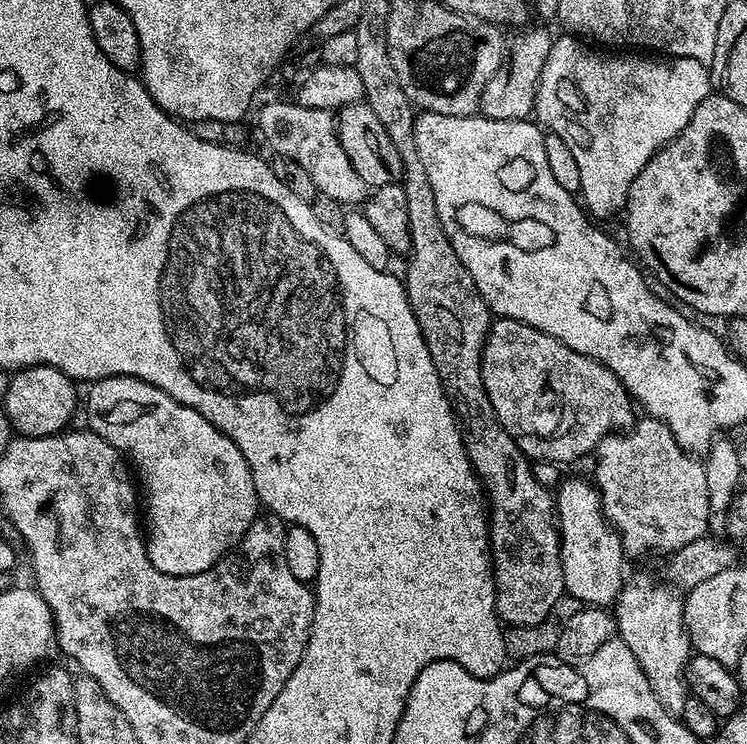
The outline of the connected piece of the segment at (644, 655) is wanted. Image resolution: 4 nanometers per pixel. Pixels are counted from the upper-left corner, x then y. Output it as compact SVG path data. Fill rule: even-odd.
M629 579L614 603L618 639L630 649L652 687L652 693L671 716L680 718L690 697L686 669L694 649L684 630L684 602L681 593L667 583Z

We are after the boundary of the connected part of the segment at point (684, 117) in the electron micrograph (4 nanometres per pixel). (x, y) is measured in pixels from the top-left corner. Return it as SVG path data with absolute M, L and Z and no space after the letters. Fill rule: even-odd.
M564 34L561 40L560 37L553 39L552 49L546 58L546 66L542 70L542 78L540 79L538 90L536 91L534 116L548 132L558 134L558 138L562 138L562 142L566 142L566 146L570 146L571 152L574 153L575 160L578 161L578 171L582 173L580 192L583 193L583 195L596 196L596 210L593 217L595 219L604 218L603 220L606 220L612 216L610 215L611 212L616 212L619 208L621 211L621 209L627 205L630 186L634 182L634 178L638 178L638 174L646 166L646 162L650 162L652 155L660 151L664 145L669 144L669 142L688 125L690 118L696 112L696 108L713 91L712 78L709 65L698 62L694 58L682 58L681 56L649 58L644 54L612 54L616 56L603 56L602 53L595 52L595 50L600 51L595 47L592 47L593 49L587 48L586 45L579 44L579 42L584 43L568 34Z

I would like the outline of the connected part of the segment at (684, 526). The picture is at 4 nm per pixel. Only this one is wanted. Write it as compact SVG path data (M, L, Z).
M637 419L623 434L604 437L594 453L594 487L600 495L601 510L612 530L620 536L623 551L629 557L644 556L647 552L671 554L682 546L709 535L710 501L707 497L703 463L695 455L684 451L684 447L676 441L674 434L670 434L670 430L662 421L643 419Z

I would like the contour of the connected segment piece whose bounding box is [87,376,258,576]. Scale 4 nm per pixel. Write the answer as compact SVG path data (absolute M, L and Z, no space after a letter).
M107 376L104 380L95 381L89 388L92 389L88 392L87 427L98 433L106 442L110 442L110 446L114 446L127 457L135 475L138 477L138 484L142 489L142 512L143 515L144 512L148 515L148 524L146 520L146 543L150 562L154 562L157 570L165 572L168 576L193 576L214 567L226 553L232 551L240 543L240 539L246 534L248 527L256 521L258 515L254 478L250 474L250 466L246 466L246 458L242 458L242 450L238 450L238 446L234 446L234 442L226 433L213 426L206 418L202 418L202 414L198 414L190 406L178 403L174 398L170 398L170 394L158 390L154 385L147 384L144 380L135 380L132 376Z

